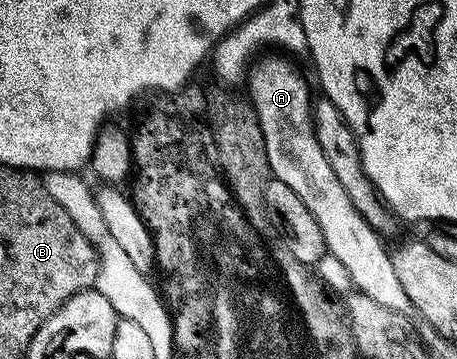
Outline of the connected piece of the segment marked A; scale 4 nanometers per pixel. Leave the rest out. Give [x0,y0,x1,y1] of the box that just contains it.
[248,53,409,312]

